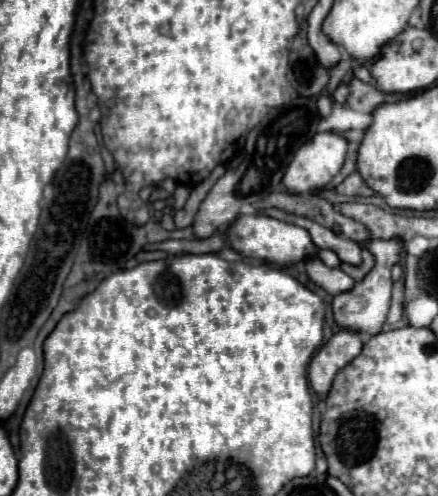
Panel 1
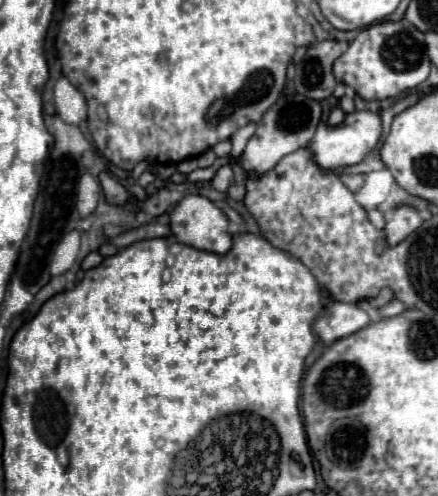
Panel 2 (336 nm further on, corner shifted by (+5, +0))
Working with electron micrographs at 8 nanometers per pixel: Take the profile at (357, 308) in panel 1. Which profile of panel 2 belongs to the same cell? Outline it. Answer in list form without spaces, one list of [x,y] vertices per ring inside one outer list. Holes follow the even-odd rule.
[[[409,206],[395,208],[393,214],[391,214],[391,218],[385,224],[387,246],[397,246],[409,234],[413,234],[419,226],[421,226],[421,218],[417,216],[417,210],[415,208],[409,208]]]

